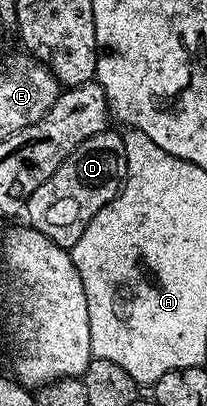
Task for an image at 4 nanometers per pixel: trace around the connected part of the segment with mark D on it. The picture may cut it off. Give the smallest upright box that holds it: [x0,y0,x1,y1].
[24,128,127,250]

